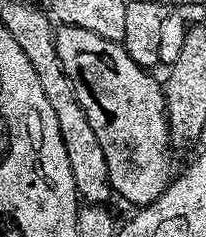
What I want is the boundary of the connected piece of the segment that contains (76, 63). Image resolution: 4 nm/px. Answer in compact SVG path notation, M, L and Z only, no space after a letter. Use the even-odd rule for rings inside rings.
M71 24L59 27L56 32L56 54L60 54L64 74L68 74L72 90L76 90L76 98L80 106L84 106L84 114L88 114L88 123L92 125L92 130L96 130L96 138L100 138L100 146L104 146L111 189L117 195L119 192L133 206L151 204L172 183L172 137L170 124L166 120L166 94L163 85L159 81L157 84L147 69L132 62L119 41L100 38L100 34L92 34L92 30L80 30Z

